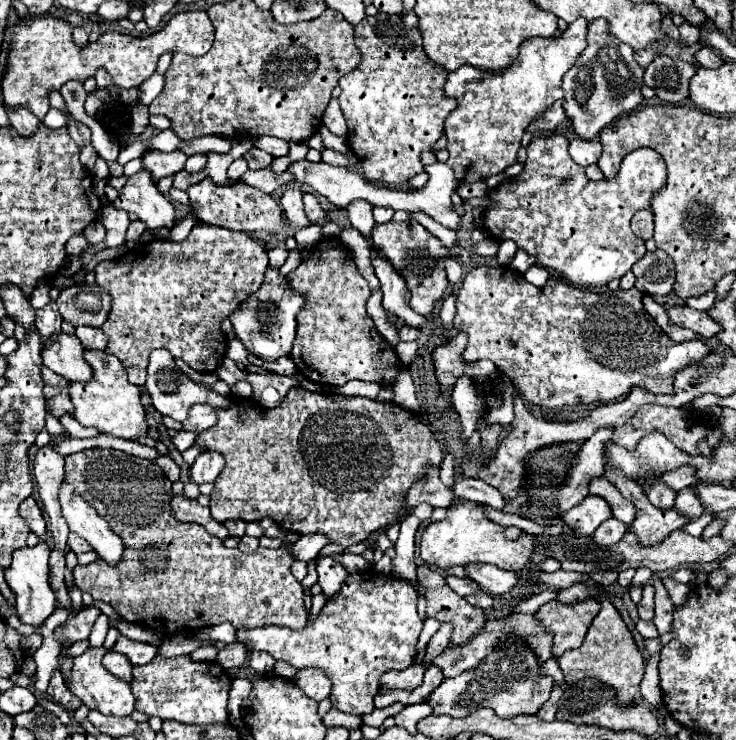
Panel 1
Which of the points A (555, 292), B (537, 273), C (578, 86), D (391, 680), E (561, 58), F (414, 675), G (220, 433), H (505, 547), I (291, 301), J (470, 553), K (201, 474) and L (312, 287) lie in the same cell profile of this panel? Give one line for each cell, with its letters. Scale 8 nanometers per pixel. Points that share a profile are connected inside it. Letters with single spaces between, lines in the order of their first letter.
A
B
C
D F
E
G
H J
I
K
L

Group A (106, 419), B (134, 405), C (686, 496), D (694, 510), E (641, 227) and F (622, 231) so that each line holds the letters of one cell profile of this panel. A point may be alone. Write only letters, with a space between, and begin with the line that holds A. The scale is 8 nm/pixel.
A B
C D
E
F

